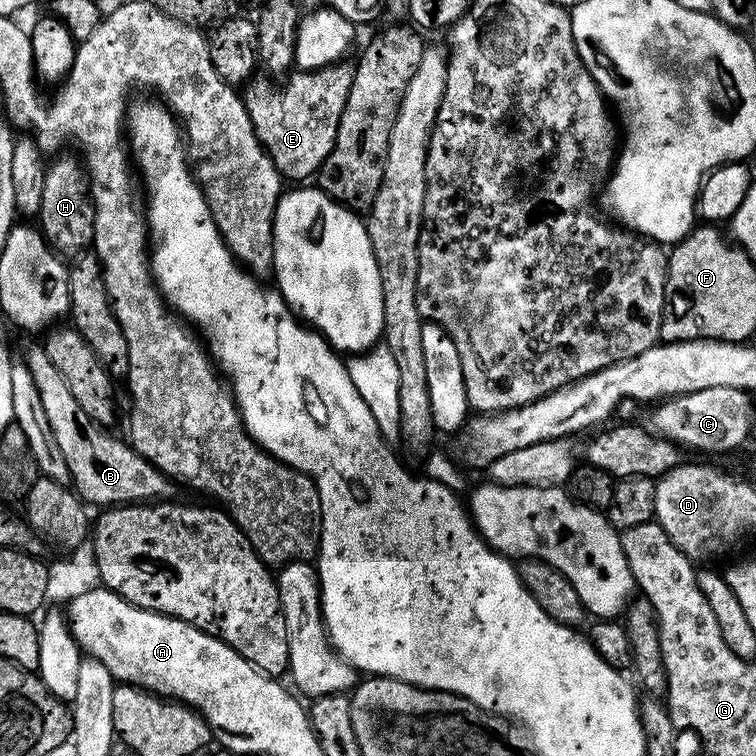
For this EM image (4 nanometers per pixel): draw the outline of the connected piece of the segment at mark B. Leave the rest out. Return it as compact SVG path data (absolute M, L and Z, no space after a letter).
M43 347L30 349L26 363L38 390L44 423L54 441L54 448L56 444L69 474L72 475L71 487L85 505L139 505L141 502L156 502L161 498L171 497L168 495L174 489L173 483L148 460L143 460L131 444L124 442L120 445L114 437L108 436L112 434L89 427L80 407L74 402L74 396L67 389L66 382L62 382L58 370L54 370L50 358L46 358Z

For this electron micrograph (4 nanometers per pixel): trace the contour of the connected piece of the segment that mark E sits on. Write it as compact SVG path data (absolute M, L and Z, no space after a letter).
M329 66L319 72L293 71L283 81L281 92L276 92L272 85L275 83L268 78L253 79L243 89L242 101L252 128L285 181L311 181L334 146L338 122L352 81L351 71L340 67L344 66Z

